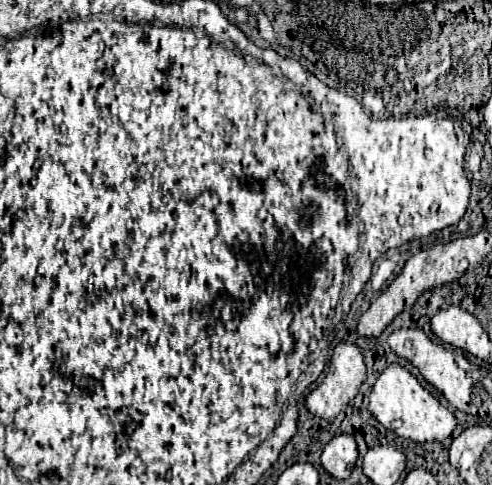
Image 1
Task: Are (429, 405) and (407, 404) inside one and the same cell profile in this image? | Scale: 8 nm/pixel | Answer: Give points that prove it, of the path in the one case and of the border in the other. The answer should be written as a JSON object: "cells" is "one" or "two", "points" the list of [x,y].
{"cells":"one","points":[[418,407]]}

